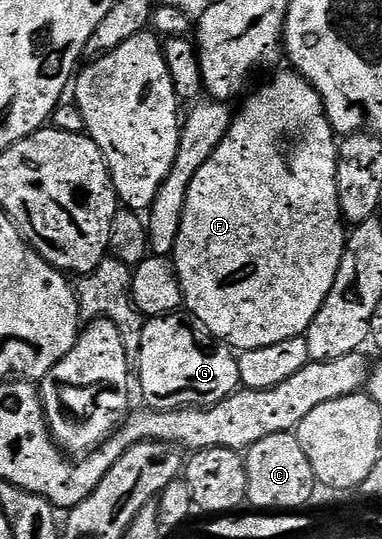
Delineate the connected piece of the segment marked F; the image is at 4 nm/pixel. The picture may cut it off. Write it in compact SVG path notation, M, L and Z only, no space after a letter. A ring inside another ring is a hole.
M298 72L296 78L281 79L281 83L273 86L274 92L270 92L258 104L249 107L249 111L239 111L233 117L232 126L226 132L225 138L214 148L213 154L202 164L202 168L199 168L197 175L190 182L174 253L176 275L184 289L184 306L187 313L202 320L202 324L206 324L206 328L215 338L219 338L237 352L250 348L266 348L266 344L278 344L278 340L307 335L308 325L314 320L314 316L318 316L326 296L330 296L330 288L334 288L346 245L346 223L344 213L340 210L338 194L338 135L324 112L324 101L320 99L317 90ZM284 138L296 138L288 158L284 155Z

